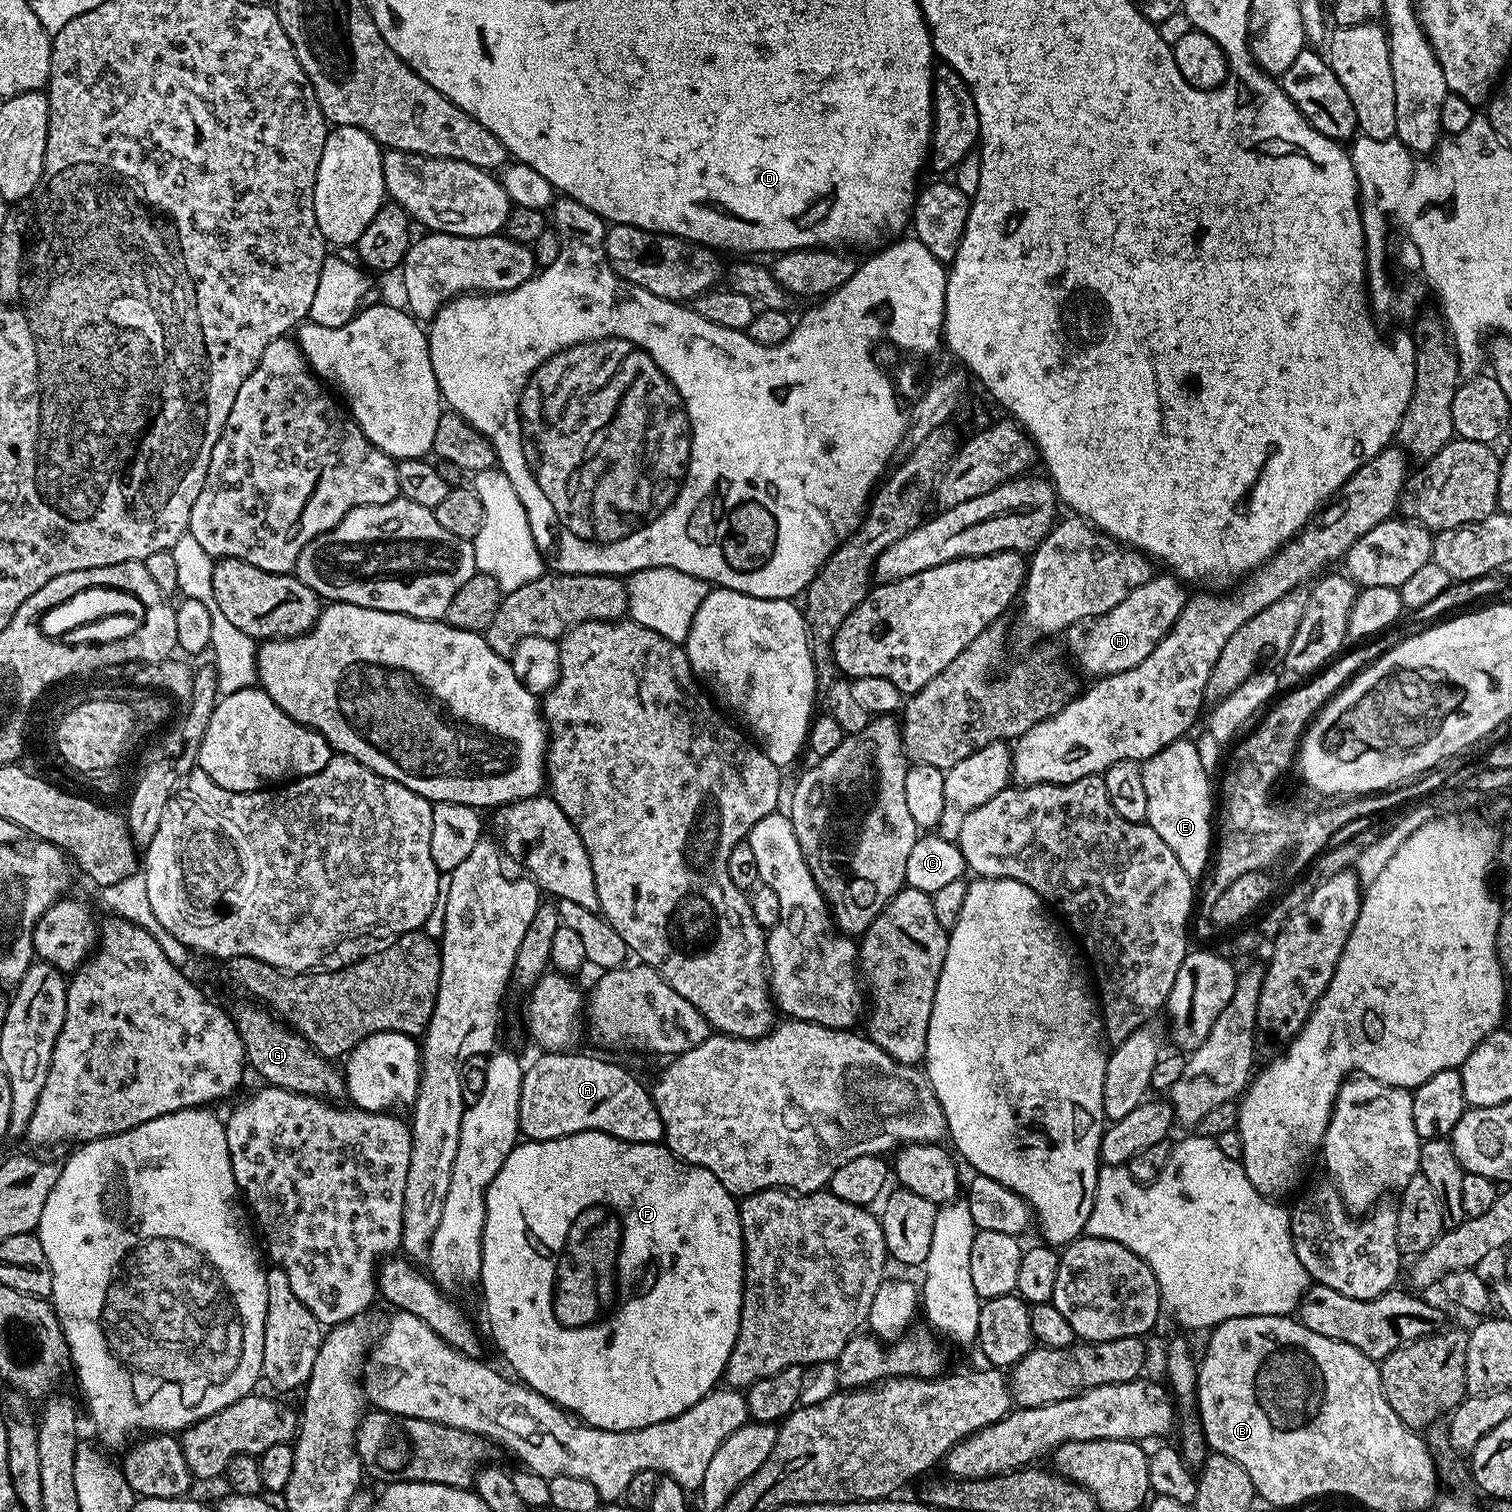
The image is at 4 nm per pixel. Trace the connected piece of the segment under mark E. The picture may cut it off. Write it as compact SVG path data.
M1181 738L1166 746L1142 764L1142 783L1146 786L1146 823L1174 850L1174 858L1193 878L1207 873L1214 852L1214 784L1208 781L1200 752Z

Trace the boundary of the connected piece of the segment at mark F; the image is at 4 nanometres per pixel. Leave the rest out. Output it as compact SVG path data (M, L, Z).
M579 1132L573 1136L563 1136L553 1140L529 1140L517 1143L510 1150L506 1162L502 1162L502 1170L490 1182L486 1194L486 1222L484 1223L484 1237L482 1238L482 1270L480 1271L479 1287L484 1287L484 1300L488 1303L488 1324L492 1327L492 1336L504 1355L504 1360L517 1372L523 1383L527 1384L533 1392L542 1394L550 1402L554 1402L566 1412L579 1416L585 1424L610 1430L611 1432L625 1432L642 1426L650 1426L654 1422L662 1422L682 1414L694 1402L698 1402L706 1393L713 1391L721 1383L724 1369L728 1366L728 1359L734 1350L734 1342L738 1338L738 1326L740 1325L740 1307L744 1297L744 1239L740 1229L740 1209L737 1197L718 1182L716 1175L710 1170L700 1168L696 1164L687 1164L685 1160L668 1151L663 1143L659 1144L635 1144L614 1138L605 1132Z

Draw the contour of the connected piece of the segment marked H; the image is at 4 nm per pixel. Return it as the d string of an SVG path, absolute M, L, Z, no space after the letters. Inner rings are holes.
M1171 574L1153 575L1142 586L1130 590L1118 606L1104 616L1095 617L1087 625L1088 633L1080 644L1080 668L1092 678L1113 676L1138 666L1156 648L1156 643L1174 626L1184 612L1185 585ZM1184 587L1184 588L1183 588Z

